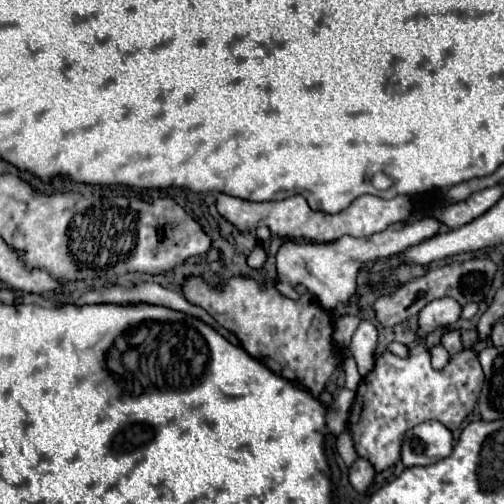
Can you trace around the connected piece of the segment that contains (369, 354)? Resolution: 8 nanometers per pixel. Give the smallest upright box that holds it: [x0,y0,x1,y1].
[350,320,378,376]

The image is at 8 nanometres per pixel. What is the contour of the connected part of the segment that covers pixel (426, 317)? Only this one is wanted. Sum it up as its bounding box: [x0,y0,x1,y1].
[416,298,460,342]

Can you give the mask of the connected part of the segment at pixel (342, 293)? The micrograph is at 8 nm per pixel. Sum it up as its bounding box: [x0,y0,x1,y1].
[276,218,440,310]

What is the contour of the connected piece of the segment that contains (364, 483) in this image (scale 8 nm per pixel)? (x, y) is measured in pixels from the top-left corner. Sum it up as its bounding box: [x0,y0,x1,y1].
[348,458,374,492]

